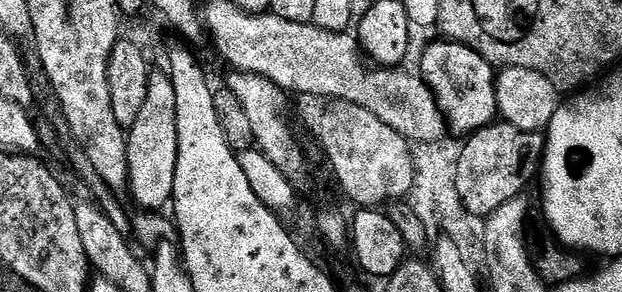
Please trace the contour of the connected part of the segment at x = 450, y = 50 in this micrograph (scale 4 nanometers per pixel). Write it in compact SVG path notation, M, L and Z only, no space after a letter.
M439 40L429 41L422 52L418 73L427 84L438 108L442 112L447 129L461 136L477 134L482 128L497 121L496 76L492 63L487 62L469 46Z

